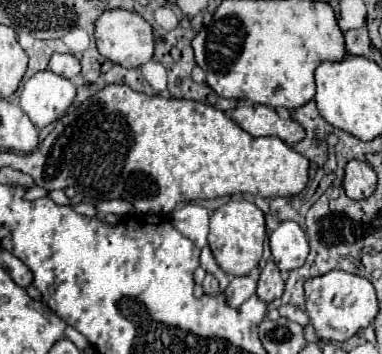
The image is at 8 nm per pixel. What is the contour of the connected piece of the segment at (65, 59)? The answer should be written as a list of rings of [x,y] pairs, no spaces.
[[[55,53],[55,55],[51,57],[51,61],[49,61],[49,69],[51,69],[53,73],[61,75],[61,77],[71,79],[71,77],[79,75],[81,63],[79,63],[79,59],[77,59],[75,55],[71,55],[71,53]]]

